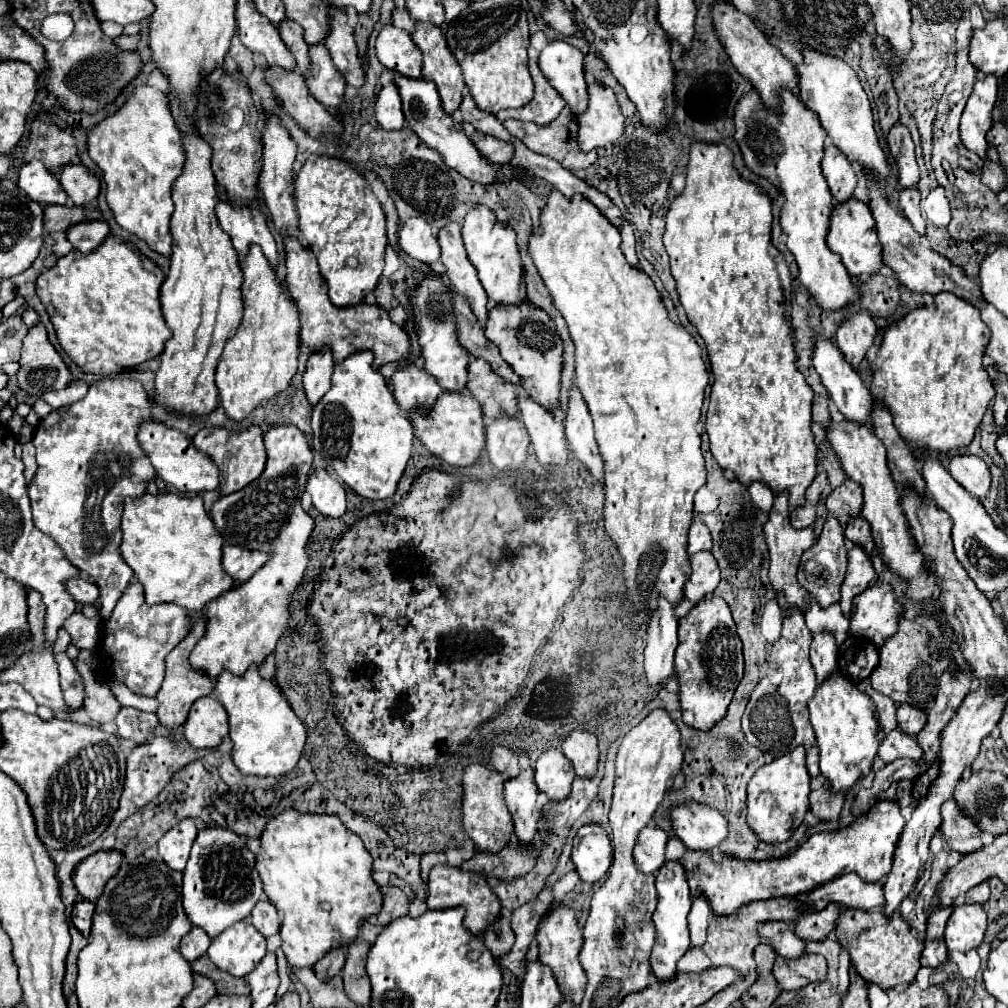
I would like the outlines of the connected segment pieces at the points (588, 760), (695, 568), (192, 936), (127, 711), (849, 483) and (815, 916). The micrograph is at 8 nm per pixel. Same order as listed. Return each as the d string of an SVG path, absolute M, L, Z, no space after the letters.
M572 731L562 743L564 755L572 761L578 777L594 777L598 771L598 739L588 731Z
M698 551L690 555L690 567L692 575L684 585L684 597L688 597L692 603L698 603L718 587L720 571L710 551Z
M192 927L192 933L188 933L184 939L182 939L182 945L180 945L180 953L186 961L194 961L198 957L202 957L206 953L206 949L210 947L212 939L204 933L204 929L198 929L198 927Z
M120 707L116 715L116 725L122 739L146 743L152 737L152 729L158 725L158 717L154 713L138 711L132 707Z
M846 479L826 497L826 509L844 527L848 523L848 517L858 515L862 509L862 487L852 479Z
M830 903L822 911L802 911L794 921L794 933L804 941L822 941L834 929L834 921L838 917L840 907Z

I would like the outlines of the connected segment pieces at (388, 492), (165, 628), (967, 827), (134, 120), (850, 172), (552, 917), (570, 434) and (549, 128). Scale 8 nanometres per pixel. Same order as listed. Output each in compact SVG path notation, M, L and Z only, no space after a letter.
M324 345L320 351L312 353L306 363L304 389L308 401L314 405L314 451L320 453L320 457L352 491L366 499L386 499L394 495L402 471L410 459L414 427L396 403L392 391L386 387L386 379L378 371L374 371L372 361L374 355L370 351L358 351L334 365L332 351Z
M130 583L118 599L110 623L104 623L102 641L96 651L106 675L120 679L136 695L154 697L164 679L164 657L174 649L174 645L178 645L178 641L182 641L186 629L190 629L186 609L174 603L146 605L142 585Z
M954 799L946 801L946 805L942 807L942 825L940 825L948 845L952 851L958 851L962 855L966 853L974 853L978 849L982 849L982 831L978 829L978 825L966 817Z
M150 85L134 87L126 103L114 115L90 129L88 155L102 171L106 201L118 225L146 241L154 251L170 255L172 235L168 223L174 211L170 187L180 175L186 155L166 95Z
M756 91L746 93L736 109L734 139L744 153L746 167L766 177L770 183L778 183L778 187L786 195L786 203L780 211L780 225L782 231L788 235L786 245L796 257L800 283L808 289L822 311L838 311L858 301L860 289L846 273L840 257L828 249L826 235L834 199L836 203L844 203L852 197L856 189L856 173L850 161L846 161L846 157L842 157L842 153L838 153L832 143L828 143L824 149L826 131L822 129L822 125L818 125L818 117L814 117L814 113L810 113L810 109L802 105L800 97L786 91L782 93L782 99L782 109L770 111L762 105Z
M562 903L550 907L548 913L538 923L536 941L538 941L538 947L540 947L540 961L544 961L544 965L552 967L562 995L580 1003L582 1001L582 989L586 985L586 975L584 975L584 969L578 961L578 951L584 943L584 937L582 937L582 931L578 927L574 911L566 905L562 905Z
M572 387L570 391L570 409L568 409L564 427L566 427L568 445L574 451L576 459L588 467L594 481L604 483L604 475L606 475L604 459L598 453L592 419L586 409L586 403L582 401L582 395L578 393L578 387Z
M568 107L562 109L562 113L558 115L558 119L554 123L548 123L548 125L536 125L536 123L524 123L524 121L516 121L516 119L506 119L502 121L502 125L514 135L518 137L520 141L526 139L526 147L532 149L534 153L540 153L540 155L546 155L546 157L552 157L556 159L564 169L568 171L576 171L576 169L588 169L594 161L596 161L596 151L590 151L590 153L582 153L578 143L576 143L576 117L570 113Z

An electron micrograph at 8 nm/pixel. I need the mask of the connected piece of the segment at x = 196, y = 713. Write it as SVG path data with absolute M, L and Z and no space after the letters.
M206 695L194 701L188 719L182 725L186 741L196 749L214 749L228 733L228 717L214 697Z

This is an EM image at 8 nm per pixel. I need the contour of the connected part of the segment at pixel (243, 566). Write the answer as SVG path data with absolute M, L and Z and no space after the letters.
M236 545L222 547L222 567L234 579L236 585L246 583L252 577L252 573L262 567L264 561L266 561L266 553L248 551Z

